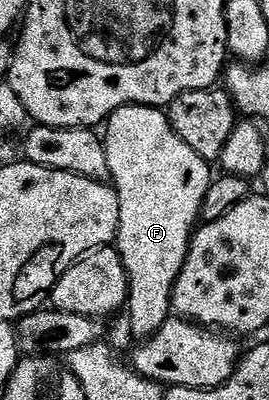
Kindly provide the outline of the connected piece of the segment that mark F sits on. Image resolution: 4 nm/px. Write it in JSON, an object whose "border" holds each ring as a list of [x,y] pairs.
{"border":[[[126,105],[121,107],[116,113],[112,113],[105,122],[105,130],[102,134],[103,146],[105,147],[105,155],[109,159],[109,178],[110,184],[113,186],[115,194],[119,197],[119,236],[117,238],[117,248],[124,267],[127,268],[127,304],[125,306],[125,314],[127,313],[127,321],[131,324],[131,329],[136,333],[136,338],[146,339],[152,337],[154,333],[167,322],[168,317],[172,316],[171,292],[177,283],[177,275],[181,275],[181,267],[187,258],[187,252],[191,246],[191,238],[201,221],[203,212],[203,204],[205,203],[205,191],[209,191],[213,180],[212,166],[201,155],[197,155],[197,151],[193,151],[193,147],[189,147],[189,143],[185,143],[185,139],[181,139],[181,135],[177,135],[177,131],[173,131],[171,121],[167,118],[166,112],[162,108],[154,105]]]}

